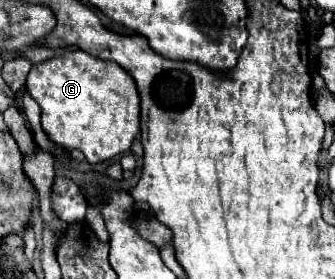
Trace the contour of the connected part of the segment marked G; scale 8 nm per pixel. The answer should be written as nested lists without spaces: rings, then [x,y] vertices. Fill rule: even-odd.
[[[82,50],[64,52],[32,66],[26,90],[38,102],[42,130],[66,150],[78,148],[90,164],[128,152],[140,132],[140,96],[134,78],[116,62],[106,62]]]

